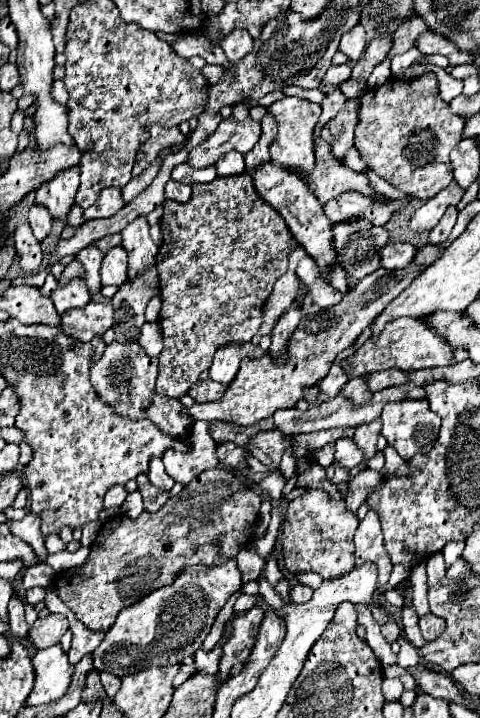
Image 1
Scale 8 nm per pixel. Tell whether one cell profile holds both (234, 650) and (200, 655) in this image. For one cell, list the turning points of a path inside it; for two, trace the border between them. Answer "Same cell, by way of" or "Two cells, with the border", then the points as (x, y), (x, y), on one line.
Two cells, with the border (217, 673), (221, 658), (224, 656), (223, 645)

